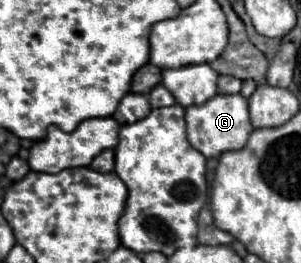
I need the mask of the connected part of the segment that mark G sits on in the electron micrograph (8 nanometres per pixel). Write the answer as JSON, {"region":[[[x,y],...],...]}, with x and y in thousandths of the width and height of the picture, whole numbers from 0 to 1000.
{"region":[[[714,357],[681,395],[615,411],[621,532],[688,601],[721,601],[761,570],[801,570],[821,548],[841,479],[827,464],[824,376],[801,357]]]}

